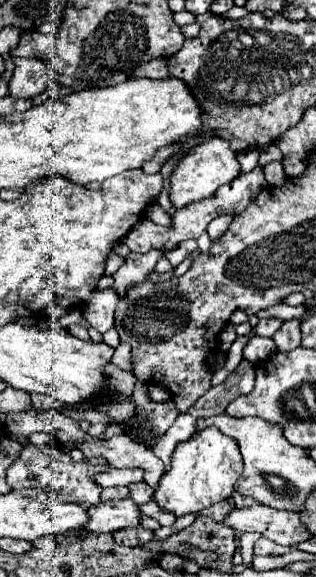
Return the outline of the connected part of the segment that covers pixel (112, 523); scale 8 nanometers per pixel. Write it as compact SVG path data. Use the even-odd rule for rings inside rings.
M129 498L97 502L87 510L87 524L83 526L89 532L115 532L127 526L139 526L139 508Z

